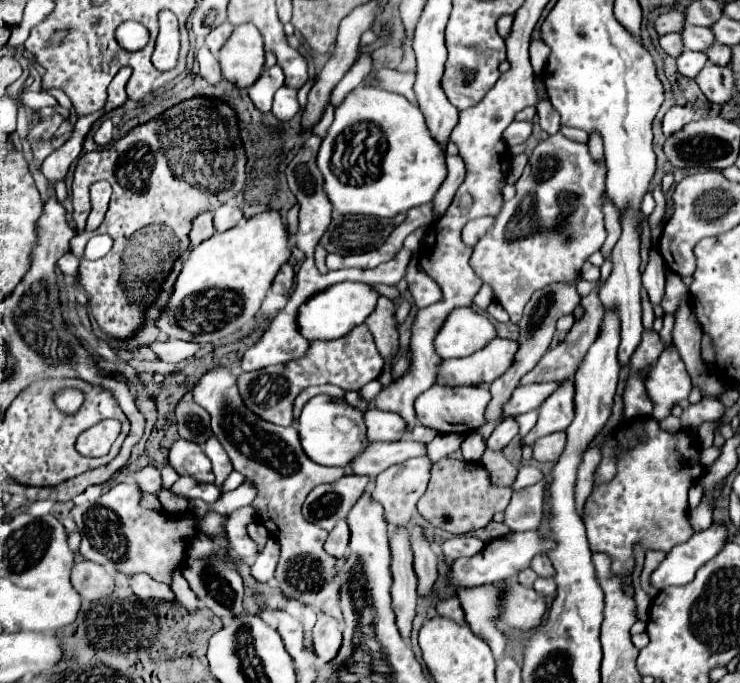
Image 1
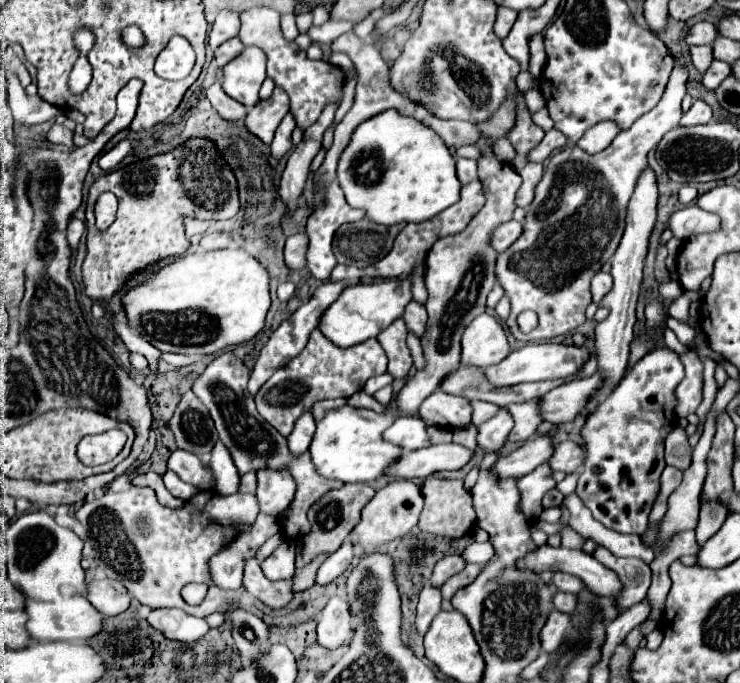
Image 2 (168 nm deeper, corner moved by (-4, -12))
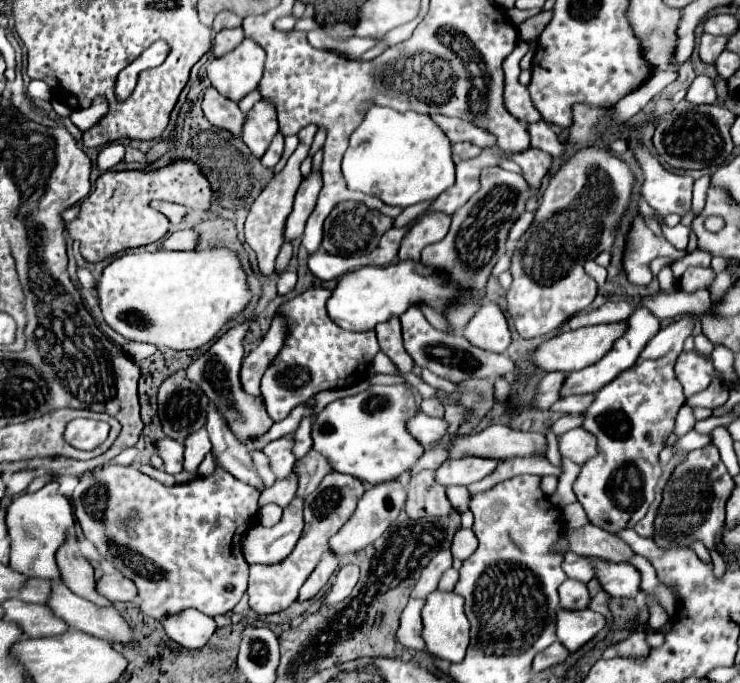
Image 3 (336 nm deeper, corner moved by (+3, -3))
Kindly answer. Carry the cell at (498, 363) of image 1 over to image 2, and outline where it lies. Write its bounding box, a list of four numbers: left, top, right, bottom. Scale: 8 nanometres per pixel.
[486,344,592,386]

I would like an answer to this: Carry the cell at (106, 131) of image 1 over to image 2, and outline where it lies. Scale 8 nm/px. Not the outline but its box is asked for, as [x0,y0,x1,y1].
[100,140,132,172]

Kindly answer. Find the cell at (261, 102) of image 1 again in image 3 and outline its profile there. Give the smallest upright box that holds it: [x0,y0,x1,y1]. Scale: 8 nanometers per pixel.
[241,99,277,157]

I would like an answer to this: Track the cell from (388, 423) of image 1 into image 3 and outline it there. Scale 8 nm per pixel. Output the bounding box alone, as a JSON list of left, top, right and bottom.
[407,413,447,445]

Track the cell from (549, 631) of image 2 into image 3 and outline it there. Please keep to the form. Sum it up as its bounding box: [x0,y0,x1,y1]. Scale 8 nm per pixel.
[555,609,605,651]

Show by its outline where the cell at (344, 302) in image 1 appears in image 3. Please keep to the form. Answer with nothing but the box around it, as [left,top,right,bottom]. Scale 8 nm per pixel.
[327,261,453,331]

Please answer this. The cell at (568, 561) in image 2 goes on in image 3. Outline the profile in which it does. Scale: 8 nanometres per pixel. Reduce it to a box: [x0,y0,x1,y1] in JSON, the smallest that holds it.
[593,557,641,597]

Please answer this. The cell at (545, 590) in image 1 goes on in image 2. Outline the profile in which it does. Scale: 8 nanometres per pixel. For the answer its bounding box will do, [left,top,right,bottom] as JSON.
[554,592,578,614]

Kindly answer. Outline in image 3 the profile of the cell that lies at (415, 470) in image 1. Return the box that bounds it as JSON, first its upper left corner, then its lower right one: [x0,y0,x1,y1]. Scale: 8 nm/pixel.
[329,479,407,555]

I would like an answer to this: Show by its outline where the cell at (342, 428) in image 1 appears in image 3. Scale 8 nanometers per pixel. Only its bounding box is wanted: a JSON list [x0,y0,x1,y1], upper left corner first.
[311,385,423,485]

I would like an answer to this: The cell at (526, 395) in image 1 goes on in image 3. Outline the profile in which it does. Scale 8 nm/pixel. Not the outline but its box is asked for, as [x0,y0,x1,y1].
[559,307,661,399]

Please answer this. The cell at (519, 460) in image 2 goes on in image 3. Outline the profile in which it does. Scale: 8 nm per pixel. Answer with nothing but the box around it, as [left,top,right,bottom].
[437,457,499,485]

